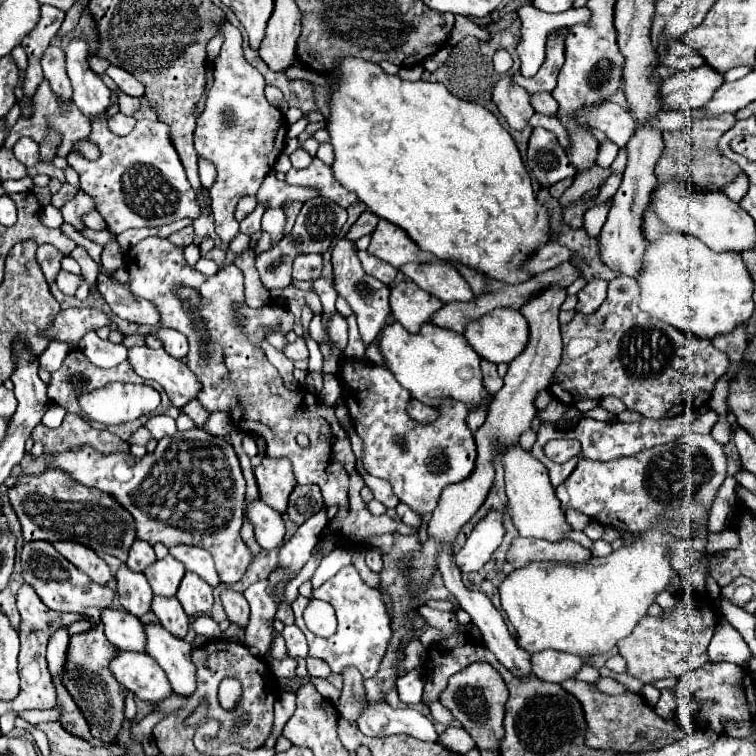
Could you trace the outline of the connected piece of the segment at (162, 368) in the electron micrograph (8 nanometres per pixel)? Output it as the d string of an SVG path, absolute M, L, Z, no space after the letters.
M135 346L129 350L129 364L141 378L157 382L175 408L183 408L199 394L199 380L195 374L163 348L151 350L147 346Z

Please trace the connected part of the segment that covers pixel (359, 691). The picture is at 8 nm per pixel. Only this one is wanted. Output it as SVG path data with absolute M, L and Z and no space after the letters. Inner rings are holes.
M347 668L341 672L343 676L343 690L341 690L341 700L339 700L339 714L351 722L357 720L361 710L367 706L365 692L363 692L363 678L359 670Z

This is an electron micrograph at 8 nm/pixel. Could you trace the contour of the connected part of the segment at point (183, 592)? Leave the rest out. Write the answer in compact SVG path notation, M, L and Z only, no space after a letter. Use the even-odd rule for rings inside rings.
M187 572L181 580L177 600L181 602L187 616L203 614L213 606L213 588L207 582L203 582L197 574Z

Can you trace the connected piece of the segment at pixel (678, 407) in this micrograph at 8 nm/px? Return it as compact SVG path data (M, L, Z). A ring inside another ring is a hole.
M617 276L609 282L607 298L595 314L575 314L569 324L561 326L563 356L549 384L549 392L553 392L559 402L571 406L579 400L603 398L611 392L625 402L629 410L645 418L661 420L687 410L697 412L711 400L715 382L729 366L727 354L713 348L711 342L703 340L701 344L687 340L683 332L639 310L637 302L637 282Z

